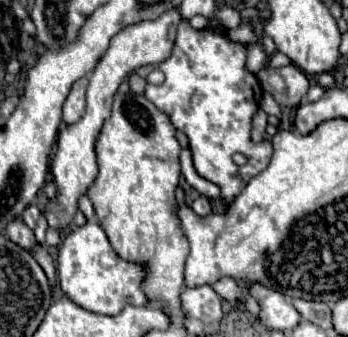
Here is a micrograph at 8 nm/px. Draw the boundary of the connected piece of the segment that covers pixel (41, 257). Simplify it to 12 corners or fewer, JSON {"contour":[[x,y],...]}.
{"contour":[[32,248],[36,262],[44,268],[50,284],[56,284],[56,268],[48,250]]}

